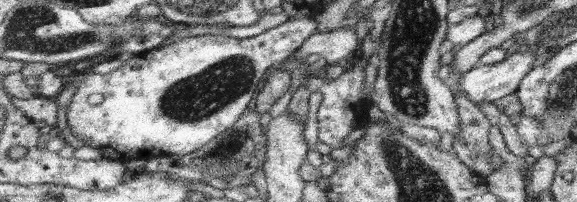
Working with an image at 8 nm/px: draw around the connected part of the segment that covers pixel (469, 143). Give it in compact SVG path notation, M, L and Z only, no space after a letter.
M453 45L453 47L449 46L449 48L445 49L450 50L453 55L451 64L452 70L446 82L452 88L452 91L454 91L454 95L456 95L455 99L456 103L458 103L458 111L460 111L460 123L462 123L461 133L459 133L461 139L453 143L453 151L457 153L457 156L468 165L470 169L475 170L476 174L487 177L494 172L494 164L492 164L493 146L491 145L491 128L493 126L486 113L482 111L482 108L476 102L473 102L466 92L462 92L462 88L460 88L465 74L455 73L454 59L458 54L458 50L461 49L461 46Z

